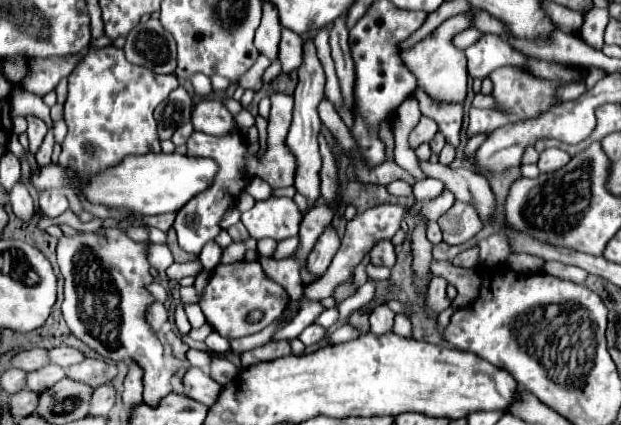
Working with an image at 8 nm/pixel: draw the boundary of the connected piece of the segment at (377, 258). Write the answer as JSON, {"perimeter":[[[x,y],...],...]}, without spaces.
{"perimeter":[[[390,240],[376,242],[376,248],[370,250],[370,256],[372,256],[372,264],[376,264],[376,266],[392,268],[396,264],[396,252],[394,252],[394,246],[390,244]]]}

